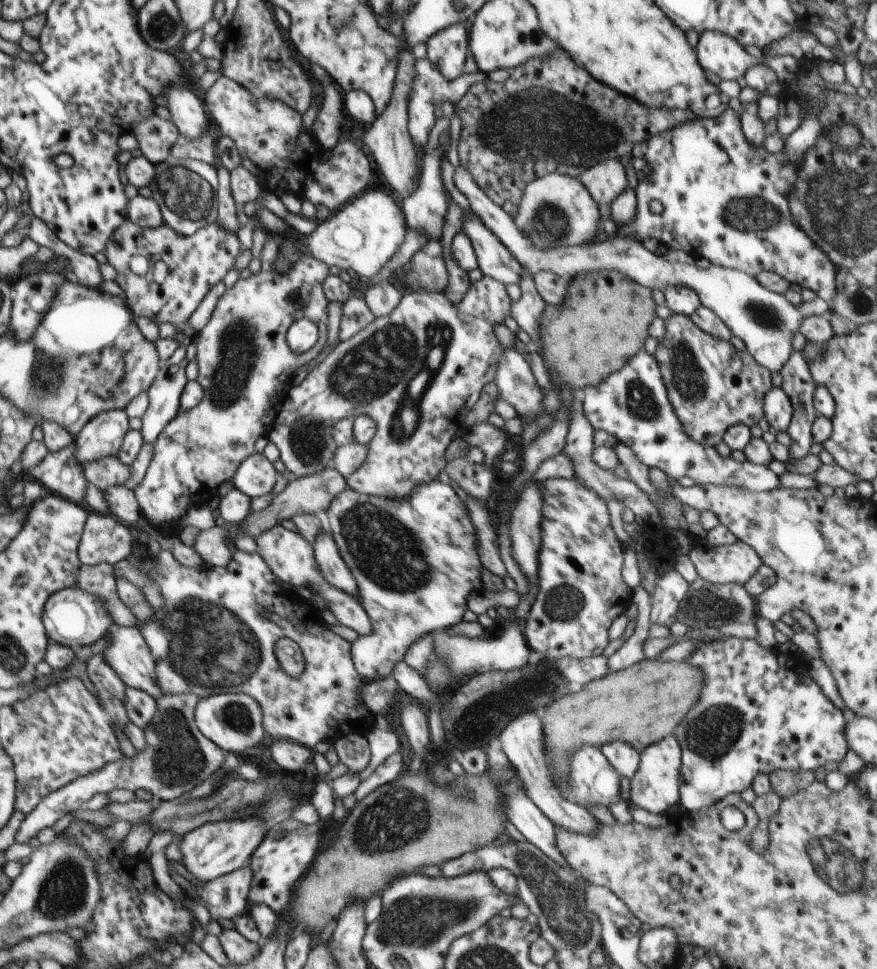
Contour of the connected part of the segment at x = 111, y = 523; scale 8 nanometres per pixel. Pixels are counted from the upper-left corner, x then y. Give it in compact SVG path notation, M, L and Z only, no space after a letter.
M91 512L86 519L77 551L82 565L94 566L106 563L114 566L120 560L128 559L132 555L132 546L134 546L134 540L129 524L116 520L114 515Z

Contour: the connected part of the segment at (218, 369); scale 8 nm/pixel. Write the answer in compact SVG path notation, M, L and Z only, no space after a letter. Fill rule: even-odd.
M269 236L263 249L261 251L261 270L256 275L250 275L249 278L239 279L231 289L226 289L226 292L220 297L214 312L212 313L212 318L206 323L206 326L197 333L196 338L194 338L194 345L197 347L197 359L199 366L199 377L196 379L204 388L204 396L200 401L198 406L195 406L190 410L180 411L172 421L170 421L164 430L160 433L160 436L154 442L154 456L150 462L147 469L146 475L142 482L134 489L134 494L136 500L139 504L139 512L146 521L149 520L149 524L155 529L157 527L160 529L160 533L164 536L179 537L180 531L183 528L180 526L179 521L181 517L185 515L192 507L196 507L198 499L196 496L200 494L200 489L204 487L204 494L206 496L214 496L216 494L216 487L220 485L229 484L236 474L237 468L240 463L248 456L254 454L254 443L260 436L265 436L272 430L271 425L266 425L264 418L262 416L274 416L272 414L272 408L281 411L285 408L285 403L288 402L288 391L293 387L292 381L293 376L297 372L298 368L306 366L312 359L318 356L318 351L321 351L326 344L326 332L328 332L328 313L326 307L328 306L328 300L325 297L325 292L323 291L323 284L326 277L333 273L333 268L329 267L325 262L321 260L316 260L314 257L308 255L298 255L298 258L294 262L290 262L290 266L286 268L284 273L279 273L275 269L275 258L279 253L279 239ZM301 318L307 318L317 324L319 328L319 340L316 344L316 350L304 353L295 353L287 343L287 330L294 324L294 321L300 320Z

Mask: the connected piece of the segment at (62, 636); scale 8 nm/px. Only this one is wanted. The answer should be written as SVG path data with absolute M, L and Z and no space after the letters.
M76 586L51 594L44 603L41 619L47 638L73 650L94 644L108 632L109 626L114 624L103 600Z

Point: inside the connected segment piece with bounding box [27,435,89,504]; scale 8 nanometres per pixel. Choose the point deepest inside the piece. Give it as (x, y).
(60, 473)

